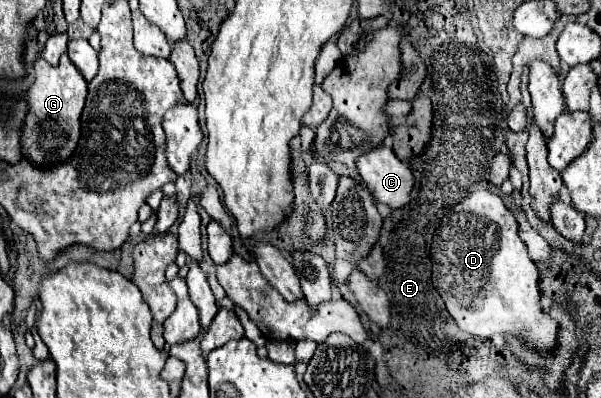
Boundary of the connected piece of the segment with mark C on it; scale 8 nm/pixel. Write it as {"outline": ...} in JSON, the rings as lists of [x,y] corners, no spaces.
{"outline":[[[378,147],[378,151],[370,151],[366,155],[362,155],[356,163],[358,173],[362,177],[362,181],[366,183],[368,191],[372,193],[372,197],[378,203],[388,205],[390,209],[402,209],[412,201],[412,187],[414,187],[414,177],[412,171],[394,155],[394,151],[390,147]]]}

